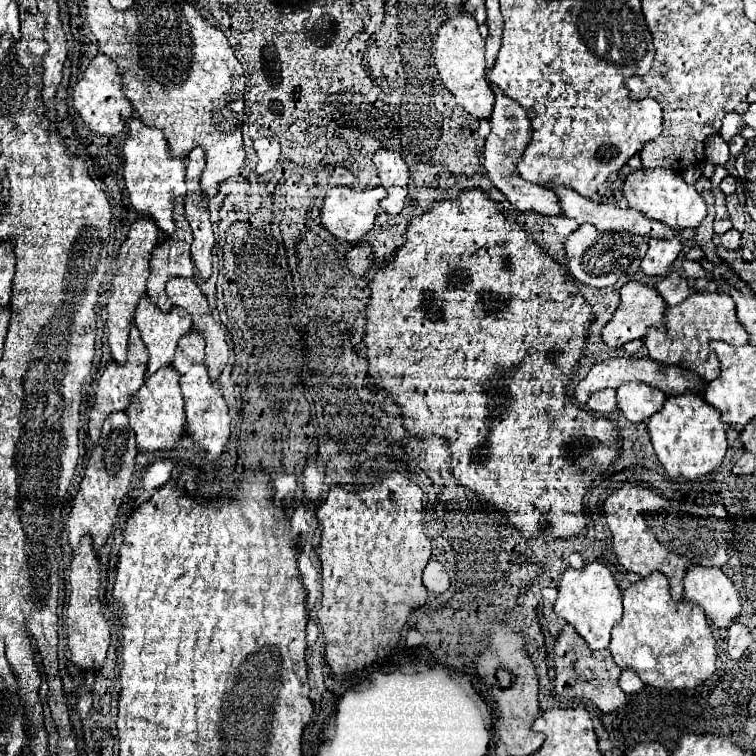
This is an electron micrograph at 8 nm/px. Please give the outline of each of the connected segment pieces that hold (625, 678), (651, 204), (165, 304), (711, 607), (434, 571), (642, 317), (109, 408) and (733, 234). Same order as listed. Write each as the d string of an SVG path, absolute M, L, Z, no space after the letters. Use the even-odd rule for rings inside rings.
M626 670L620 674L620 688L626 692L626 694L634 694L642 688L642 680L632 672L632 670Z
M664 168L634 170L632 174L626 176L626 180L622 184L622 192L624 192L630 208L642 212L650 220L668 224L674 230L696 228L706 216L706 202L700 198L700 194L694 190L694 186L688 186L682 180L682 176L674 170L664 170ZM642 202L644 202L644 208L648 206L648 212L642 210Z
M178 200L178 206L174 208L174 222L176 230L170 234L162 244L158 244L150 258L150 276L146 280L146 294L150 300L164 312L172 308L172 302L168 300L164 288L166 282L174 276L188 276L194 274L194 264L190 258L190 244L192 244L192 230L188 226L186 214L184 214L184 200Z
M690 566L686 576L684 576L684 596L686 600L698 604L704 612L706 618L720 628L730 628L732 622L740 616L742 612L742 600L740 594L734 586L734 582L720 570L720 568L706 568L706 566Z
M430 560L428 566L424 568L424 586L434 594L442 594L442 592L446 592L450 588L446 568L440 562Z
M626 282L620 288L620 296L622 296L622 300L620 300L612 320L602 330L602 340L608 346L616 348L616 346L624 346L630 340L640 340L640 338L644 338L644 334L650 326L654 326L658 330L666 330L666 326L664 326L666 302L662 302L662 296L656 294L654 288L650 288L646 284L640 284L640 282Z
M132 322L130 326L130 342L128 342L128 356L126 356L126 362L120 364L120 362L108 362L100 380L98 380L98 386L94 390L94 402L92 402L92 408L90 408L90 416L88 416L88 435L93 443L98 442L100 438L100 428L102 428L102 422L106 420L106 414L112 414L112 412L118 412L118 410L126 410L126 406L130 404L130 398L132 394L144 384L144 378L146 378L146 364L148 364L148 350L140 338L140 332L136 328L136 324Z
M728 230L726 234L722 234L720 236L722 238L722 244L726 246L726 248L732 248L732 250L738 250L740 248L740 232L738 230Z

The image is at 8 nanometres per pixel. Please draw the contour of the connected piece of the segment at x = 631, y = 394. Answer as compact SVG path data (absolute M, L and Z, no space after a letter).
M628 382L618 388L618 408L630 422L646 422L662 410L664 400L662 390L646 386L644 382Z

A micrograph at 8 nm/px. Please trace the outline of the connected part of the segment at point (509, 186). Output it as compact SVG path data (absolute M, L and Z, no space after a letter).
M490 82L494 94L496 94L496 102L494 102L494 112L490 116L490 134L486 138L484 144L484 166L488 172L490 182L518 208L518 210L534 210L538 214L544 216L560 216L560 202L556 198L556 194L544 186L526 182L520 174L518 174L518 158L520 154L526 150L528 142L530 142L530 120L526 116L526 112L522 110L522 106L518 106L518 102L514 102L512 98L508 98L506 94L502 94L502 90L498 90L498 86L494 86Z

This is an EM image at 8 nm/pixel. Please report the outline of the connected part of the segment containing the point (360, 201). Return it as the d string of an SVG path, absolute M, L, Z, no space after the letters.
M338 186L330 188L322 206L322 224L336 238L346 242L358 242L374 228L382 198L386 198L386 190L382 186L374 190L362 190L362 192L356 192L352 188L338 188Z

